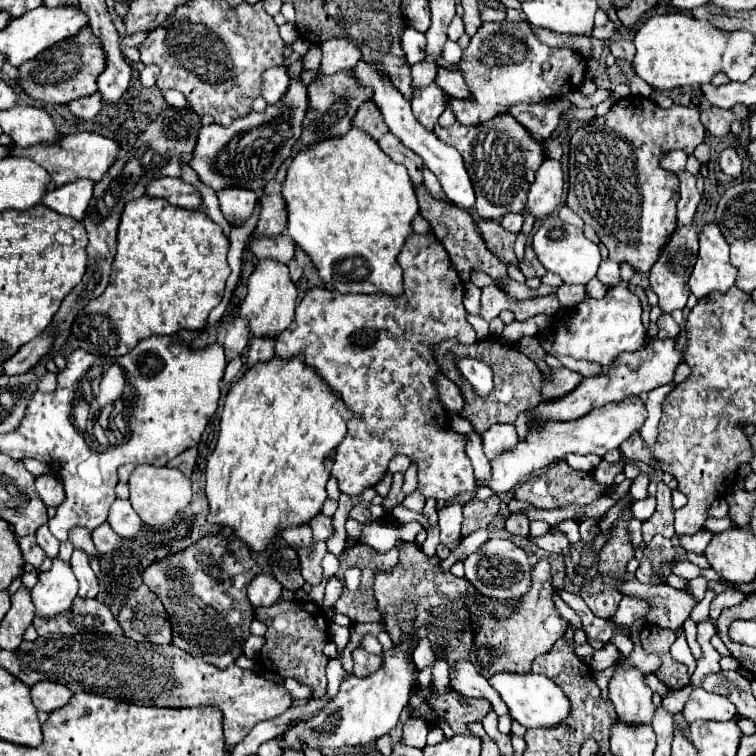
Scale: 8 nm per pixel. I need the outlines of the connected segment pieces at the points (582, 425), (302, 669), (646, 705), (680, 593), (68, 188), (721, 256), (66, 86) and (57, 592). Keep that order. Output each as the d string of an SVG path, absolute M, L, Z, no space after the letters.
M627 398L623 402L611 402L605 404L601 408L591 410L587 416L579 418L579 420L551 420L545 416L533 416L527 422L527 438L525 442L519 442L515 448L511 448L511 452L501 452L499 456L495 456L495 460L491 460L491 478L481 482L475 480L475 488L471 492L461 492L459 496L455 496L455 504L465 506L467 502L471 502L475 498L475 492L481 486L491 488L495 494L501 492L509 492L513 490L525 476L533 474L535 470L541 470L545 466L549 466L555 460L563 460L565 454L597 454L597 456L605 456L609 450L619 448L619 444L623 440L627 440L633 432L641 430L643 422L647 418L647 410L645 404L639 398Z
M279 598L269 608L257 608L253 612L253 618L267 624L265 644L261 648L261 658L259 658L263 668L267 672L277 672L283 678L299 678L303 684L313 688L313 698L317 698L317 696L323 696L325 688L327 688L325 666L327 666L329 658L325 658L321 650L329 642L329 638L327 638L329 622L319 604L313 602L311 610L305 610L305 606L307 604L287 602L287 600Z
M615 666L615 674L609 680L609 700L615 704L615 710L621 720L635 722L635 724L651 724L655 706L651 704L651 688L645 684L645 674L635 668L621 668Z
M623 580L619 584L619 592L623 596L633 596L639 600L651 602L651 610L647 612L647 622L659 624L661 628L677 630L689 618L695 600L685 590L675 590L671 586L655 586L643 584L639 580Z
M75 180L71 184L63 184L51 192L45 194L45 198L41 200L43 206L55 210L57 214L75 218L75 220L83 220L87 204L93 196L93 186L95 182L91 180Z
M705 224L699 234L699 254L691 278L687 282L691 294L701 300L711 292L727 292L737 278L737 270L729 262L729 244L717 224Z
M85 26L77 36L57 42L33 60L23 62L17 68L17 84L33 100L41 100L45 104L69 104L71 100L91 96L93 92L97 92L97 76L103 72L103 68L105 52L101 48L101 42L93 36L91 28Z
M53 558L53 564L47 572L39 572L39 582L31 590L37 616L51 618L67 610L77 596L77 578L71 566L59 558Z

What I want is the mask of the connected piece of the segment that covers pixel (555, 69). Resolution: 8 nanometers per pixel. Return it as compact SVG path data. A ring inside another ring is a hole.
M483 22L479 32L471 38L469 48L463 52L461 72L471 90L467 100L451 98L451 108L457 120L465 126L481 124L499 116L517 102L543 102L555 96L579 90L585 80L587 60L571 48L551 48L543 44L531 30L529 22Z

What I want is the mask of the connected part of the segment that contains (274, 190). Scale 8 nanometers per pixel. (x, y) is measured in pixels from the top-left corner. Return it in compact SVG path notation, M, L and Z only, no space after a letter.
M289 160L279 168L277 176L265 186L263 196L261 196L261 216L259 224L255 228L257 234L265 236L279 236L287 228L287 210L285 210L285 200L281 196L281 184L285 180Z

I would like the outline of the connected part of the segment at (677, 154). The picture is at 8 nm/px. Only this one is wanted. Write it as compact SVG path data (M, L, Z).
M682 150L669 151L669 154L665 156L665 160L661 162L661 166L665 170L671 170L671 172L681 172L685 170L687 161L687 154Z

